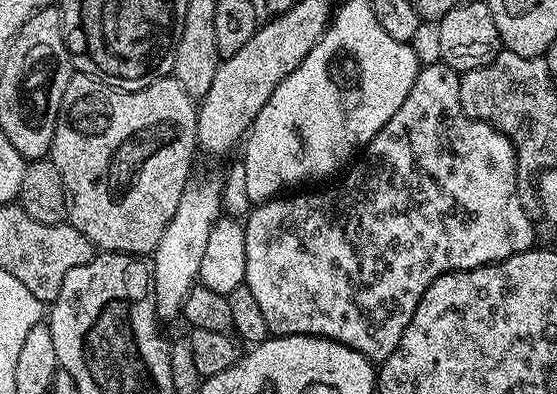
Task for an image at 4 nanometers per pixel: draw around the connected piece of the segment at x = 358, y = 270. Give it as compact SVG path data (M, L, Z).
M425 63L421 67L410 94L406 94L406 102L402 102L402 106L398 106L394 113L394 118L390 118L390 122L386 122L386 126L382 126L382 130L374 134L359 159L335 181L337 184L333 188L324 188L321 192L300 190L295 194L281 194L255 205L248 212L243 221L246 238L246 274L243 284L248 287L250 294L254 294L272 336L321 336L324 340L350 346L350 350L358 350L358 354L362 354L367 360L382 362L390 354L394 354L394 346L398 346L402 330L410 326L410 318L414 318L414 310L418 310L422 294L426 294L429 286L440 276L447 272L481 268L483 264L496 264L514 254L527 252L537 243L536 232L532 229L535 228L534 222L526 218L526 210L522 210L520 201L516 181L516 148L494 126L465 114L460 101L461 73L453 70L449 64L435 63Z

